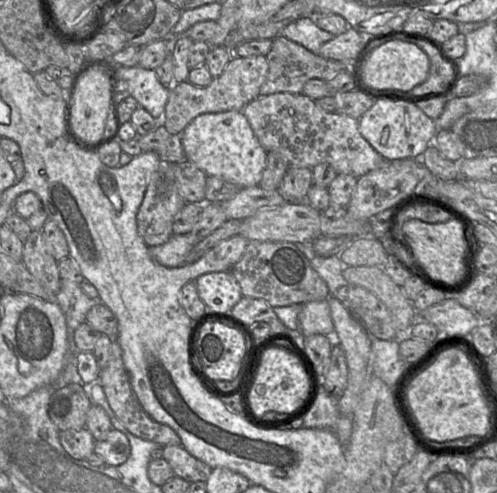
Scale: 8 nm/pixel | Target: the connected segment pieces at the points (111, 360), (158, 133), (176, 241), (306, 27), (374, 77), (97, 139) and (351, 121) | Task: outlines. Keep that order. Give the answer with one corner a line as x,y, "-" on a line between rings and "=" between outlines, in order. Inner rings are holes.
111,339
109,357
106,365
100,369
98,383
103,388
107,402
115,416
131,434
162,446
181,445
181,439
178,434
169,426
153,420
138,402
123,364
121,347
115,339
=
158,120
157,127
144,136
137,137
142,152
156,153
162,163
178,164
188,161
180,135
170,134
=
190,233
172,235
166,243
149,247
149,253
158,264
176,268
185,264
188,254
199,241
=
303,17
290,23
279,35
303,46
316,55
319,55
320,47
334,37
330,32
317,27
311,17
=
395,37
376,45
361,66
362,80
376,88
412,90
426,80
430,68
427,52
417,44
408,38
=
93,67
78,80
71,107
72,130
79,140
96,146
105,139
110,81
107,71
=
302,93
258,96
243,108
242,113
264,150
280,153
289,167
312,169
318,164
328,163
337,174
359,178
392,162
380,155
361,135
358,119
346,114
327,112

